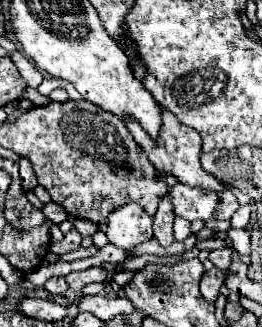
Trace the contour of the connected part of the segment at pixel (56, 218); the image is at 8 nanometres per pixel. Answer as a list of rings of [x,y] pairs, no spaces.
[[[48,202],[48,204],[44,204],[42,212],[44,212],[44,216],[46,216],[50,222],[56,222],[56,224],[60,224],[60,222],[64,222],[64,220],[68,218],[66,210],[64,210],[60,204],[56,204],[56,202]]]

